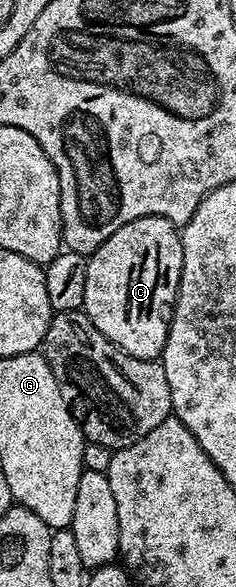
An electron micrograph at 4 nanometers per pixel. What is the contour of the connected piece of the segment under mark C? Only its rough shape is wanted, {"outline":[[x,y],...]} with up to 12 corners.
{"outline":[[136,218],[91,252],[92,326],[158,360],[182,269],[182,238]]}

